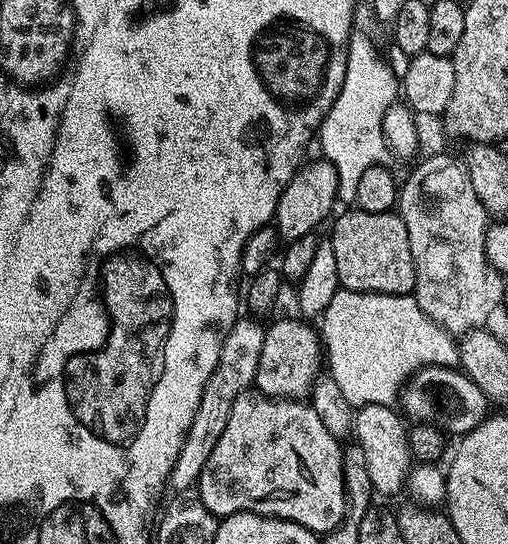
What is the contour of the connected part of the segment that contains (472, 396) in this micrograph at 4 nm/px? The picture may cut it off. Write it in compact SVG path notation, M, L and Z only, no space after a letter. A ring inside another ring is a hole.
M427 365L410 377L400 391L399 408L409 422L433 425L445 434L463 435L474 431L490 415L490 402L467 374L459 368ZM404 408L404 409L403 409Z

